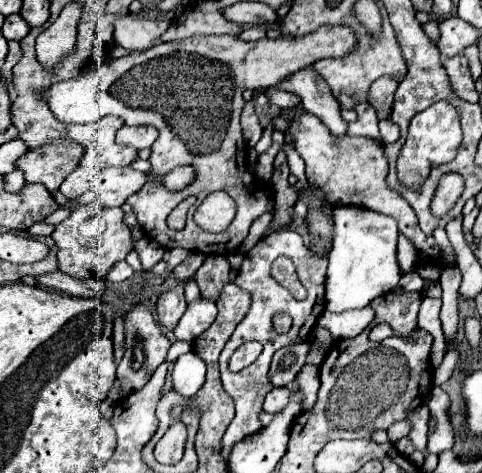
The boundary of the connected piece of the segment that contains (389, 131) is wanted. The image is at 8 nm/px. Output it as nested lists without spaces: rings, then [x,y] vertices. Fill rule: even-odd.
[[[380,120],[378,126],[380,126],[382,142],[394,142],[394,140],[398,140],[398,130],[396,130],[396,126],[390,120]]]

